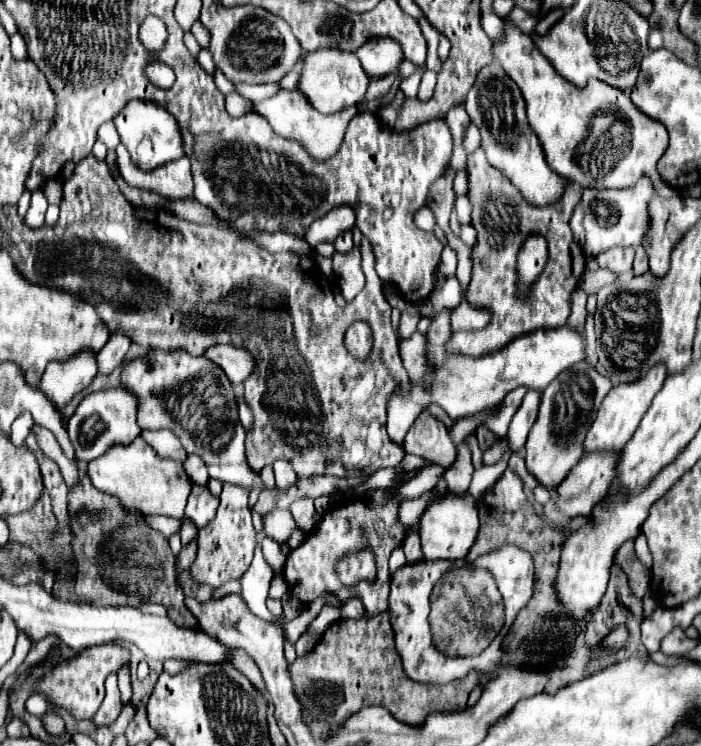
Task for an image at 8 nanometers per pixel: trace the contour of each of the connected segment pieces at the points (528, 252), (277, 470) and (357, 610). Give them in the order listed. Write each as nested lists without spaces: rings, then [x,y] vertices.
[[[528,238],[518,254],[518,274],[520,274],[520,290],[528,290],[528,286],[540,276],[544,262],[548,258],[548,250],[544,246],[544,238]]]
[[[285,460],[274,462],[272,468],[274,468],[276,488],[286,490],[286,488],[290,488],[290,486],[296,484],[298,476],[296,476],[296,472],[292,468],[289,468],[289,464],[286,464]]]
[[[350,600],[348,604],[342,606],[342,618],[360,618],[364,616],[364,608],[360,600]]]

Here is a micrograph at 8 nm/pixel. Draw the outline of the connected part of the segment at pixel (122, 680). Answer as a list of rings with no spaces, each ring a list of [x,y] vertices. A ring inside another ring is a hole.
[[[126,666],[118,674],[118,688],[120,688],[120,694],[122,694],[122,704],[128,706],[130,696],[132,696],[132,684],[130,684],[130,668],[126,668]]]

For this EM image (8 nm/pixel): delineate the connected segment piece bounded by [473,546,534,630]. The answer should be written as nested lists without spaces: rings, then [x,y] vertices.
[[[502,546],[498,550],[478,557],[473,564],[477,568],[487,568],[495,578],[504,600],[504,628],[512,630],[518,612],[526,608],[534,592],[532,556],[516,546]]]

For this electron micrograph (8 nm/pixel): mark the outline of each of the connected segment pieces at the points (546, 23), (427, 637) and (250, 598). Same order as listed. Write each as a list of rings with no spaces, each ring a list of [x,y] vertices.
[[[552,10],[552,12],[548,12],[548,14],[538,22],[536,32],[538,32],[538,34],[546,34],[546,32],[548,32],[560,18],[562,18],[562,12],[560,12],[560,10]]]
[[[418,562],[400,568],[398,572],[392,574],[392,592],[390,592],[390,624],[394,630],[394,644],[396,652],[402,658],[402,668],[408,678],[414,682],[422,684],[448,684],[452,680],[466,678],[472,670],[478,672],[480,686],[484,688],[492,676],[498,674],[502,660],[504,660],[504,650],[502,650],[502,631],[492,641],[492,646],[484,650],[484,654],[478,654],[476,658],[444,658],[434,646],[432,646],[432,634],[429,624],[430,595],[432,586],[440,578],[440,562]]]
[[[256,546],[254,560],[252,560],[252,564],[248,568],[248,574],[244,574],[244,578],[240,580],[240,584],[242,584],[242,598],[244,598],[244,602],[246,602],[246,606],[250,608],[252,614],[256,614],[264,622],[276,624],[276,616],[272,616],[268,612],[268,608],[266,608],[270,578],[272,578],[272,570],[266,564],[266,560],[262,558],[260,546]]]

